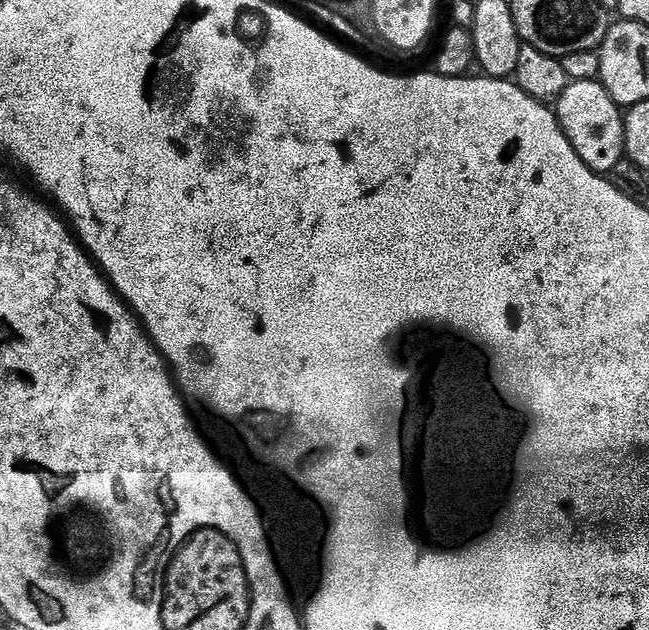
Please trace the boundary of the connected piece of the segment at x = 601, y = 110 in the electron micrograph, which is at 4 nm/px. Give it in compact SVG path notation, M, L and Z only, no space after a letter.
M599 80L569 83L566 91L555 101L554 111L560 122L560 129L566 133L578 158L582 158L589 170L597 174L608 174L620 159L625 159L625 113L621 105L616 104L614 98L610 98Z

